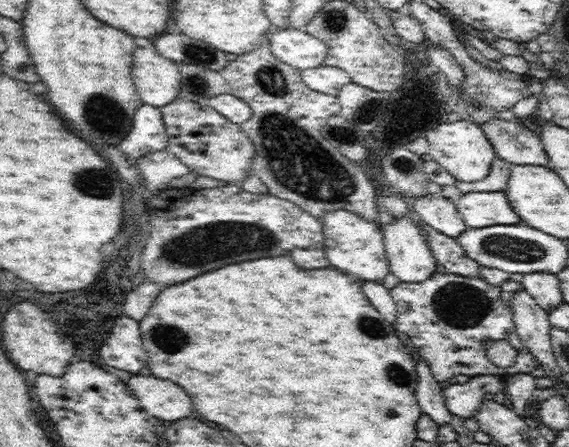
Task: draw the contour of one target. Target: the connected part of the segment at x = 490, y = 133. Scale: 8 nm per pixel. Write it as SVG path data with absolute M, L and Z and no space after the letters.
M494 117L482 123L481 129L492 143L496 156L513 165L549 166L540 135L516 118L508 121Z

